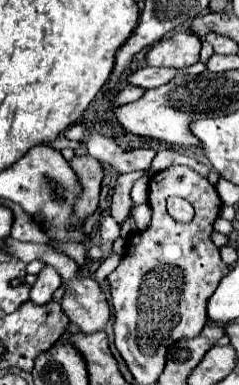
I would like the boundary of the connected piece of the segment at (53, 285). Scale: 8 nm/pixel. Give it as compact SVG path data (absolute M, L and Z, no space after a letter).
M47 266L39 272L37 282L31 288L31 302L35 304L47 304L53 300L55 290L61 286L61 276L57 274L55 268Z

